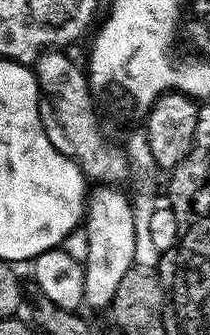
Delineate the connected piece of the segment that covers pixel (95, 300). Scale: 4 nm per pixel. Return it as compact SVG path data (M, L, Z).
M98 186L89 193L84 213L84 227L88 236L88 258L84 263L85 303L94 308L109 309L112 298L116 294L116 286L120 286L120 278L128 274L128 270L135 267L134 263L134 210L129 195L125 196L118 186Z

